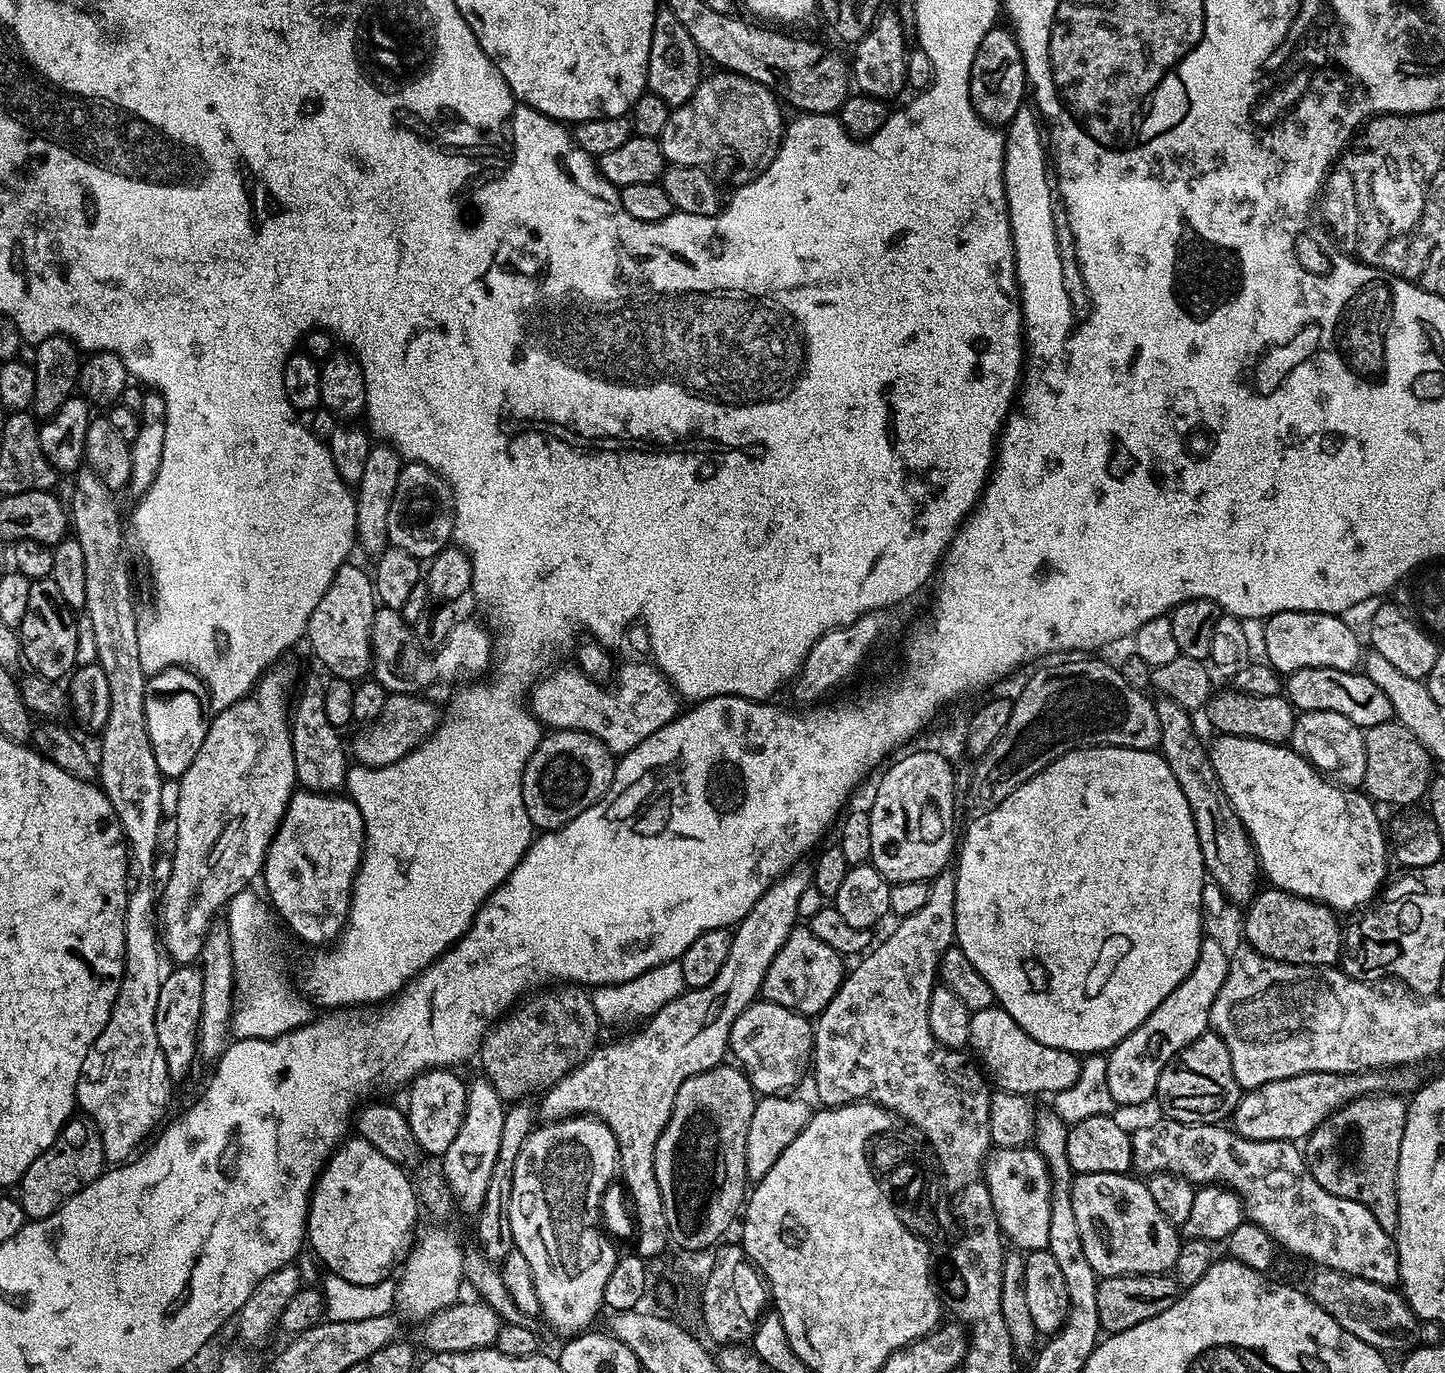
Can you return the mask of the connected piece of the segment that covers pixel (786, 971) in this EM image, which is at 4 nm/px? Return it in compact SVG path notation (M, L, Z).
M797 926L786 938L782 950L774 954L774 962L770 962L770 970L766 970L766 978L760 987L763 999L770 1004L789 1008L799 1012L801 1016L815 1018L820 1011L834 998L846 975L845 961L839 952L830 950L822 938L812 932L811 927Z

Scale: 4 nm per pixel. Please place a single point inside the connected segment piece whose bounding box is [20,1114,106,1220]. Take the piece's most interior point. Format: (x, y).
(75, 1159)

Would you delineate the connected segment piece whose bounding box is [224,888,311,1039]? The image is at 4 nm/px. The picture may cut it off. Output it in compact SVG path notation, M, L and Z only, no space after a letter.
M247 888L239 891L228 900L224 910L224 919L230 930L236 990L230 1032L235 1039L272 1039L309 1023L310 1004L305 997L300 998L296 994L284 973L284 962L278 952L276 934L270 922L271 911L265 899L253 890Z

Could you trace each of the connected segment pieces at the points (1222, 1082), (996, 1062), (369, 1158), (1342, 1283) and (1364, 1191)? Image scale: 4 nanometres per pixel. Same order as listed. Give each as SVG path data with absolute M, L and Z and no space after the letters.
M1207 1031L1190 1046L1186 1046L1162 1070L1156 1087L1155 1103L1160 1103L1163 1115L1169 1120L1187 1124L1219 1124L1231 1117L1238 1106L1242 1089L1234 1078L1230 1050L1217 1032Z
M993 1006L972 1013L968 1043L974 1056L976 1051L975 1059L997 1089L1032 1098L1035 1092L1055 1094L1066 1090L1078 1080L1082 1060L1077 1053L1042 1046L1042 1042L1030 1038L1030 1034L1010 1018L1005 1008Z
M359 1134L345 1139L332 1152L312 1188L306 1233L307 1243L331 1275L358 1286L374 1286L389 1279L388 1271L412 1251L418 1236L417 1189L404 1172Z
M1319 1269L1316 1272L1306 1291L1315 1304L1322 1306L1344 1330L1383 1352L1400 1347L1406 1350L1412 1346L1410 1344L1416 1338L1418 1318L1397 1289L1332 1269Z
M1377 1094L1363 1096L1351 1100L1336 1112L1330 1113L1320 1125L1306 1138L1302 1151L1304 1160L1313 1178L1322 1186L1322 1190L1330 1190L1330 1194L1338 1194L1338 1198L1350 1198L1350 1202L1358 1202L1378 1218L1378 1226L1382 1230L1395 1233L1398 1226L1398 1194L1396 1193L1396 1175L1398 1174L1398 1158L1402 1150L1402 1134L1406 1130L1408 1104L1396 1094Z

